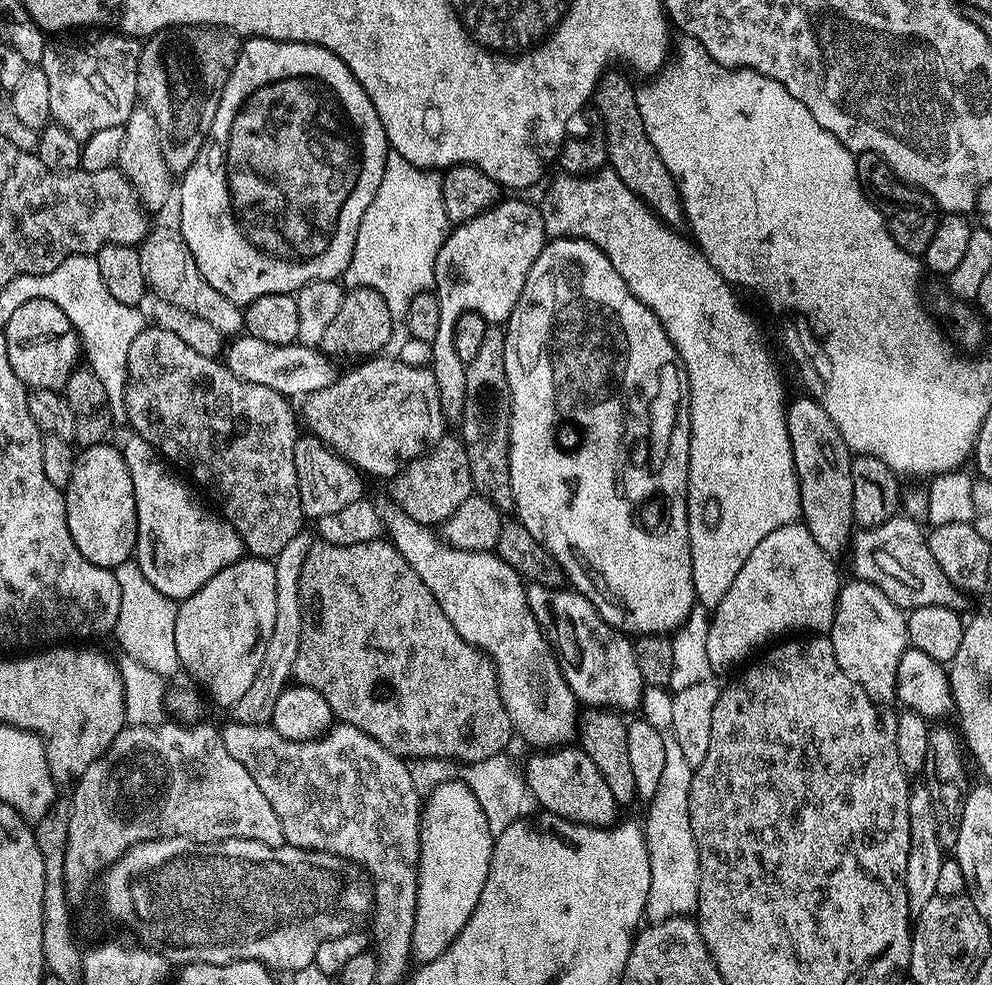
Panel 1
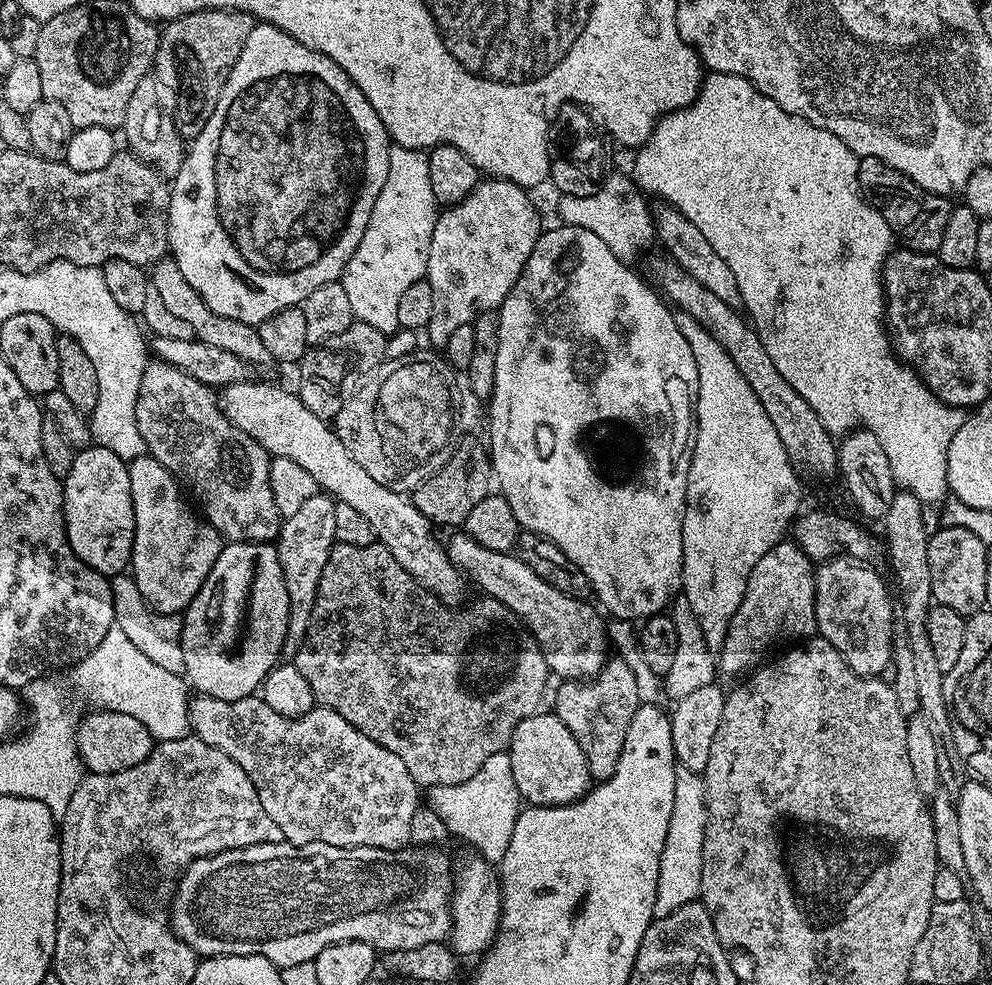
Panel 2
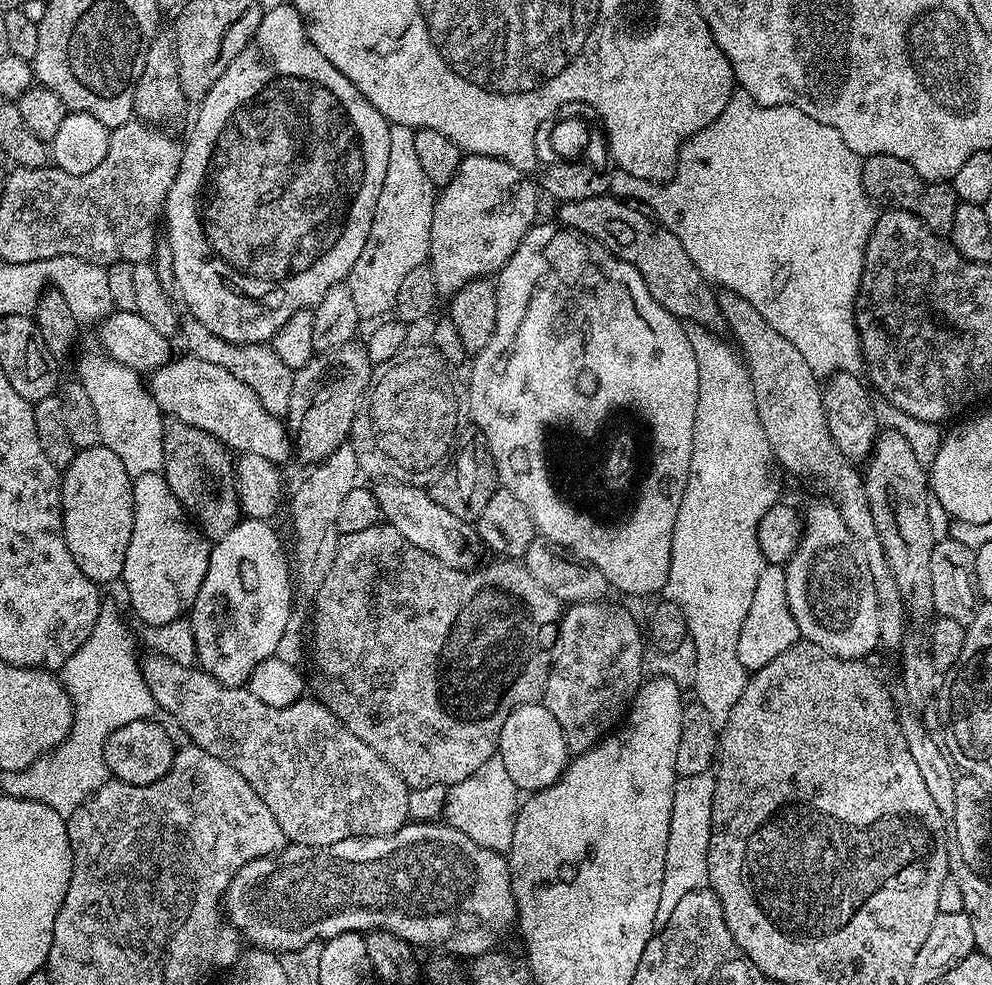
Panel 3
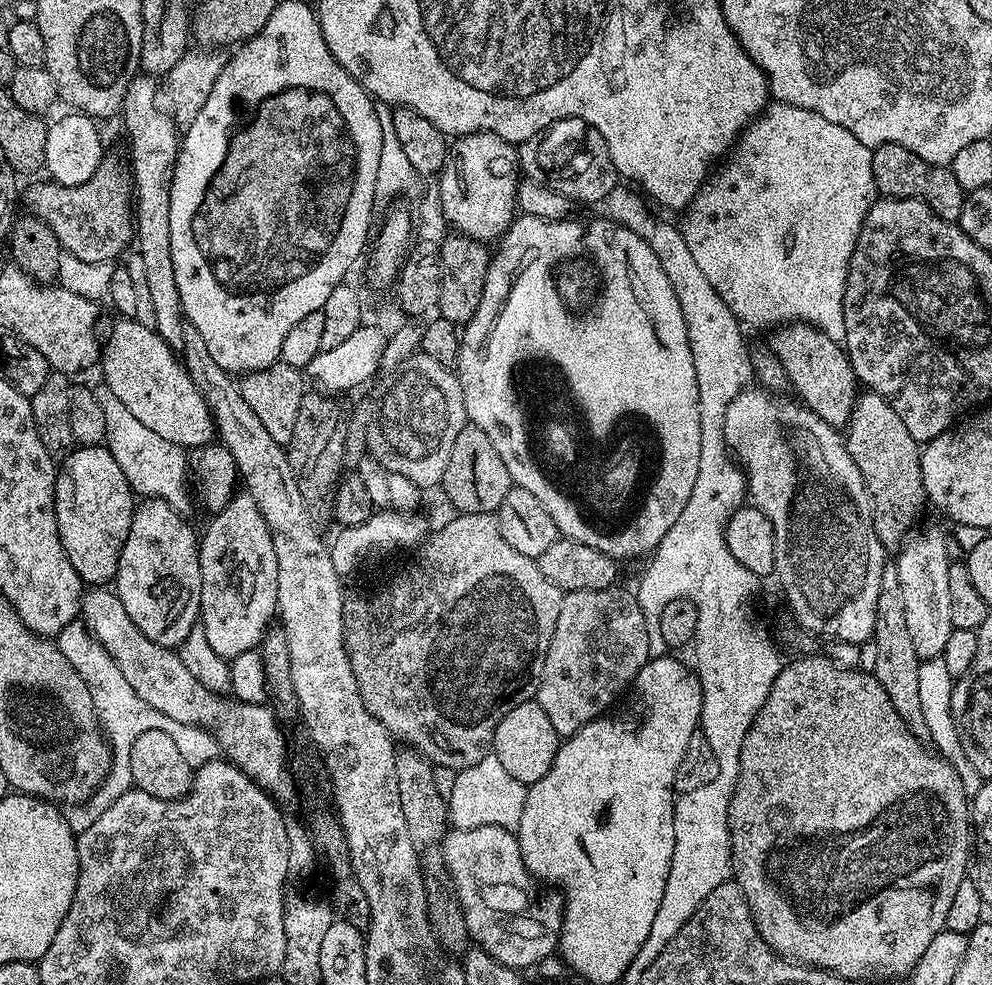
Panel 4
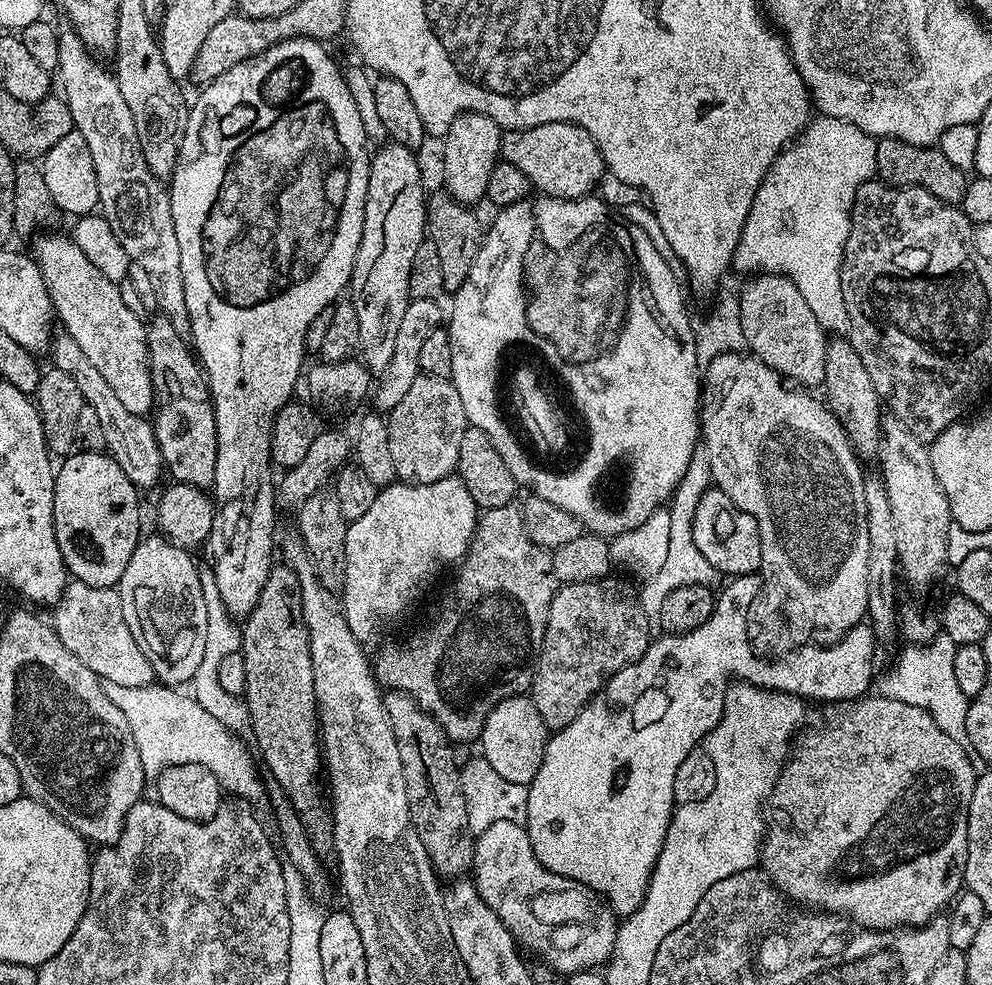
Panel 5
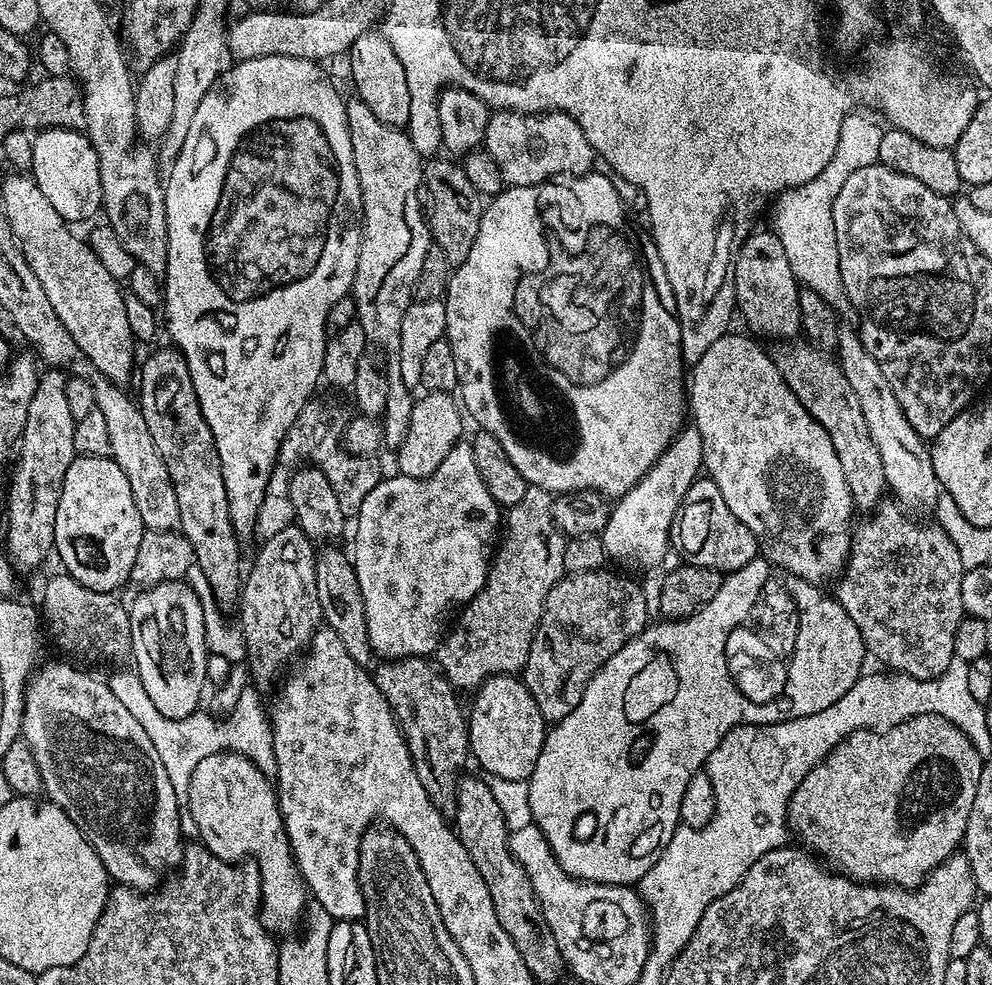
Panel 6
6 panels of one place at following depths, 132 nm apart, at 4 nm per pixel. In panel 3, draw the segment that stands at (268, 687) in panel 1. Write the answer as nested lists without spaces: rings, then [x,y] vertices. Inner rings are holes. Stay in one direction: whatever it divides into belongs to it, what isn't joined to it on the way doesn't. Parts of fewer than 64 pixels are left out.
[[[346,442],[309,472],[312,473],[290,492],[290,500],[292,496],[290,556],[294,561],[295,583],[297,580],[308,594],[312,594],[322,586],[322,578],[330,574],[330,566],[334,562],[334,554],[341,537],[338,530],[338,510],[342,498],[350,494],[352,488],[357,487],[356,476],[359,477],[361,471],[351,443]]]

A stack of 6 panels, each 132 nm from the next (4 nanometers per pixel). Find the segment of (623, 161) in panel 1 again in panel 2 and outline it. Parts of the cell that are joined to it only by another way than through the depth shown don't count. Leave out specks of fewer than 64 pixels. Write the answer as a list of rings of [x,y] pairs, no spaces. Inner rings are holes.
[[[660,202],[657,205],[652,212],[652,223],[655,239],[657,241],[660,239],[660,244],[664,247],[661,249],[671,260],[678,262],[678,266],[682,266],[682,270],[686,270],[686,274],[690,274],[690,278],[702,282],[702,286],[706,286],[706,290],[710,290],[710,294],[722,298],[722,302],[726,302],[726,306],[737,310],[743,309],[742,294],[738,290],[738,282],[734,282],[734,274],[730,270],[730,266],[726,266],[726,262],[722,262],[722,258],[718,258],[718,254],[714,254],[714,246],[710,246],[710,242],[706,242],[702,230],[698,230],[698,226],[694,226],[694,222],[690,222],[673,204]]]

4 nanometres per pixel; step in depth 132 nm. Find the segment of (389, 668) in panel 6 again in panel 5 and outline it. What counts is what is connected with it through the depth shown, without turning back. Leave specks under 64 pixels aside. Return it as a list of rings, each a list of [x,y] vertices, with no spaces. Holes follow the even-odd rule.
[[[388,690],[383,697],[390,730],[394,730],[394,742],[398,742],[398,758],[402,758],[402,778],[406,778],[412,825],[418,838],[422,838],[422,846],[437,877],[463,877],[471,869],[476,842],[460,785],[461,769],[456,767],[451,754],[453,741],[410,694]]]

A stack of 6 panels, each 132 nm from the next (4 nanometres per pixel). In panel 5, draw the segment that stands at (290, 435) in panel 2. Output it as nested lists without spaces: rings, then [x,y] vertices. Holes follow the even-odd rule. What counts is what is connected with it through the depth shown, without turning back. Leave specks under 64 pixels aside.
[[[56,234],[39,237],[41,240],[36,244],[34,259],[48,287],[55,319],[59,323],[61,320],[63,331],[82,346],[82,354],[86,354],[91,364],[102,373],[102,378],[106,378],[122,406],[126,406],[130,414],[148,416],[154,408],[154,397],[145,321],[122,302],[119,283],[106,278],[106,274],[102,274],[86,254],[82,254],[71,235],[52,235]]]

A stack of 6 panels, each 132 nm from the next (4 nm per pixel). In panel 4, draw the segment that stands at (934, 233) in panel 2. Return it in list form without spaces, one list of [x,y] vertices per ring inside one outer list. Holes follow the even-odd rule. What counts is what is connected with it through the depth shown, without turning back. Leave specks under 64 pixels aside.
[[[883,144],[873,148],[872,165],[874,166],[876,191],[881,197],[921,200],[930,206],[930,210],[934,210],[934,214],[938,214],[938,218],[953,222],[959,221],[966,193],[962,186],[958,186],[958,178],[954,178],[951,167],[926,162],[918,158],[914,150],[906,150],[906,146],[897,144]]]

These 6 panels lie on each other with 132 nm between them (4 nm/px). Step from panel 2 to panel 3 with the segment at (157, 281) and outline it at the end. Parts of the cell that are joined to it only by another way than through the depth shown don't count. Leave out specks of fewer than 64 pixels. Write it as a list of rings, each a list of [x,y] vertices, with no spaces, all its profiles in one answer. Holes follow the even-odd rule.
[[[185,315],[181,319],[179,335],[184,336],[184,344],[188,347],[185,349],[191,355],[202,358],[202,362],[214,362],[214,366],[222,366],[222,370],[230,370],[230,374],[234,374],[234,378],[238,378],[246,386],[250,386],[250,390],[258,396],[258,402],[262,402],[262,406],[266,410],[270,410],[270,414],[281,418],[287,417],[290,410],[290,390],[294,370],[290,366],[286,366],[286,362],[282,362],[282,358],[278,358],[278,354],[274,354],[271,346],[267,343],[235,344],[226,342],[222,338],[218,338],[218,334],[206,330],[206,326],[202,326],[202,322],[198,322],[198,318],[189,315]]]

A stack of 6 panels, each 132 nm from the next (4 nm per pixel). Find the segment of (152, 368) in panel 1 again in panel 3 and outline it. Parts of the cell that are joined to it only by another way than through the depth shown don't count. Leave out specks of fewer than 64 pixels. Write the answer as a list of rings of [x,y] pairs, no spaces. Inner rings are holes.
[[[172,420],[164,430],[164,466],[163,474],[170,490],[174,490],[174,498],[184,507],[184,511],[198,525],[209,541],[221,540],[242,519],[240,499],[236,497],[236,470],[234,456],[230,449],[218,438],[206,434],[206,430],[198,430],[194,426]]]

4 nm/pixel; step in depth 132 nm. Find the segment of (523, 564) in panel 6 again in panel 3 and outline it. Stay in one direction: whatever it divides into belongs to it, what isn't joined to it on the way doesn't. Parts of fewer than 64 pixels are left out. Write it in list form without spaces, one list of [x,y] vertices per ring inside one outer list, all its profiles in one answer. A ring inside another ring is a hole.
[[[381,522],[369,526],[367,530],[358,530],[358,534],[340,537],[330,574],[322,578],[322,586],[314,593],[316,609],[312,612],[312,656],[316,659],[316,668],[324,683],[323,703],[346,726],[346,730],[350,730],[350,734],[362,738],[370,750],[382,757],[403,778],[409,789],[435,784],[451,786],[470,778],[484,762],[497,755],[506,718],[510,718],[518,706],[539,701],[544,695],[546,678],[552,665],[552,648],[556,645],[556,635],[560,629],[561,602],[530,575],[530,570],[526,570],[523,563],[512,558],[492,559],[496,560],[490,561],[485,568],[451,568],[446,566],[446,562],[434,558],[434,554],[418,550],[414,542],[406,542],[394,526]]]

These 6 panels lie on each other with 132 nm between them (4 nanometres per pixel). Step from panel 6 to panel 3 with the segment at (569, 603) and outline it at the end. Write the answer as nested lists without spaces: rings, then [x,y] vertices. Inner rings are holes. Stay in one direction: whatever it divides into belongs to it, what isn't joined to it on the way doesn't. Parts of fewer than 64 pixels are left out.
[[[607,599],[598,602],[586,602],[585,604],[573,604],[561,615],[560,629],[556,635],[556,645],[552,648],[552,665],[548,671],[546,678],[546,686],[544,687],[544,695],[542,703],[546,710],[550,710],[550,714],[554,714],[554,718],[558,718],[558,726],[562,726],[562,734],[568,743],[569,753],[579,754],[588,752],[596,744],[599,744],[605,736],[609,735],[625,719],[626,713],[631,705],[632,699],[635,698],[636,692],[640,689],[642,677],[644,673],[644,664],[646,655],[644,655],[644,644],[646,648],[646,636],[640,633],[640,624],[623,608],[620,604],[608,604]]]

